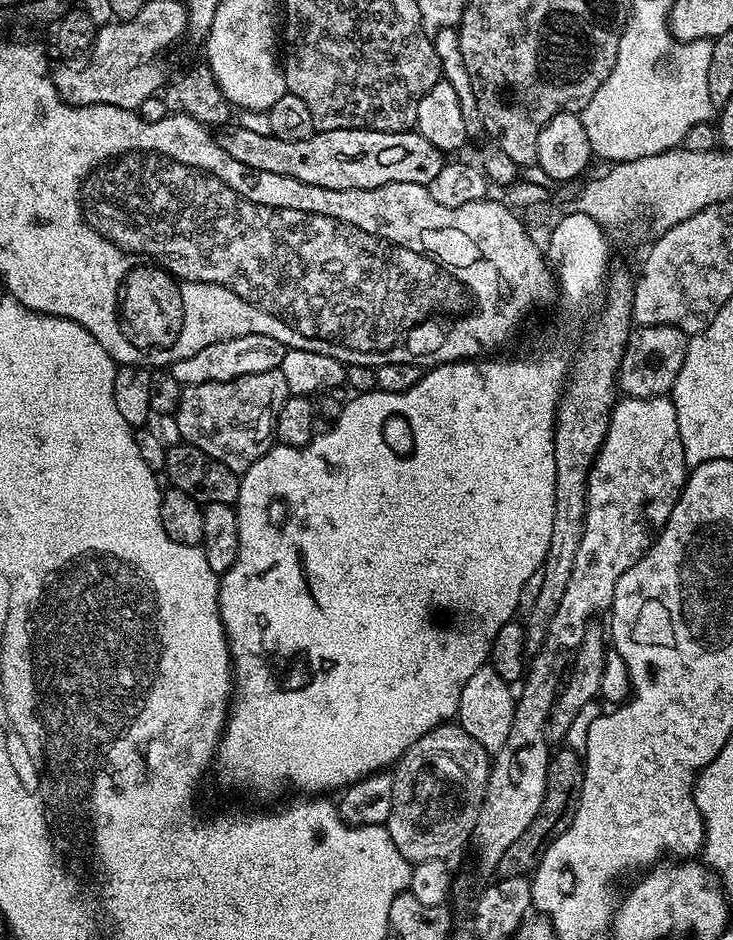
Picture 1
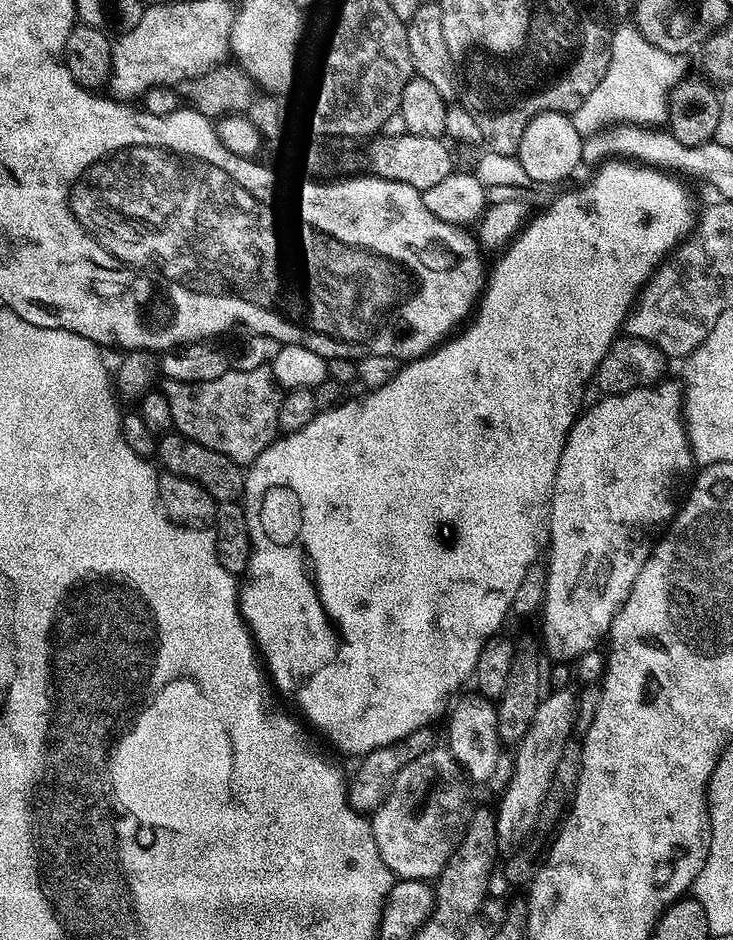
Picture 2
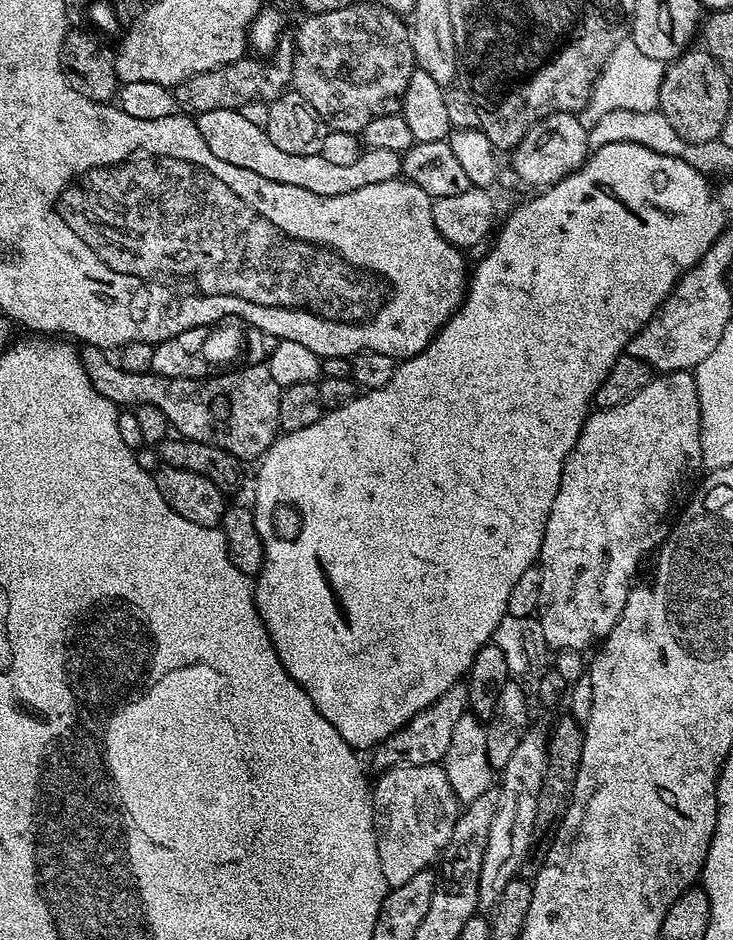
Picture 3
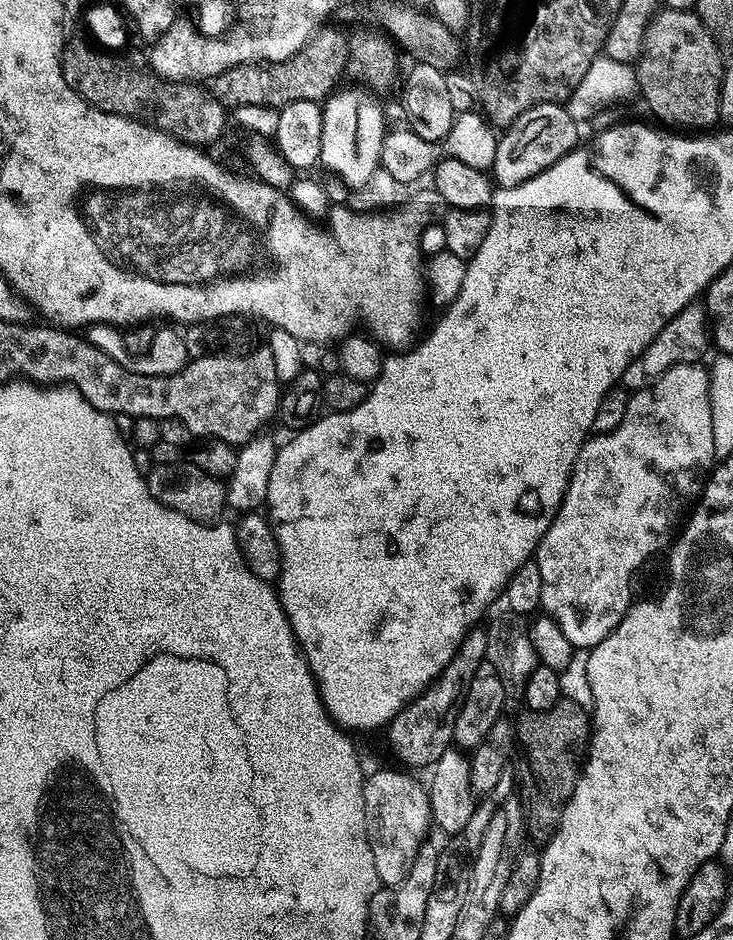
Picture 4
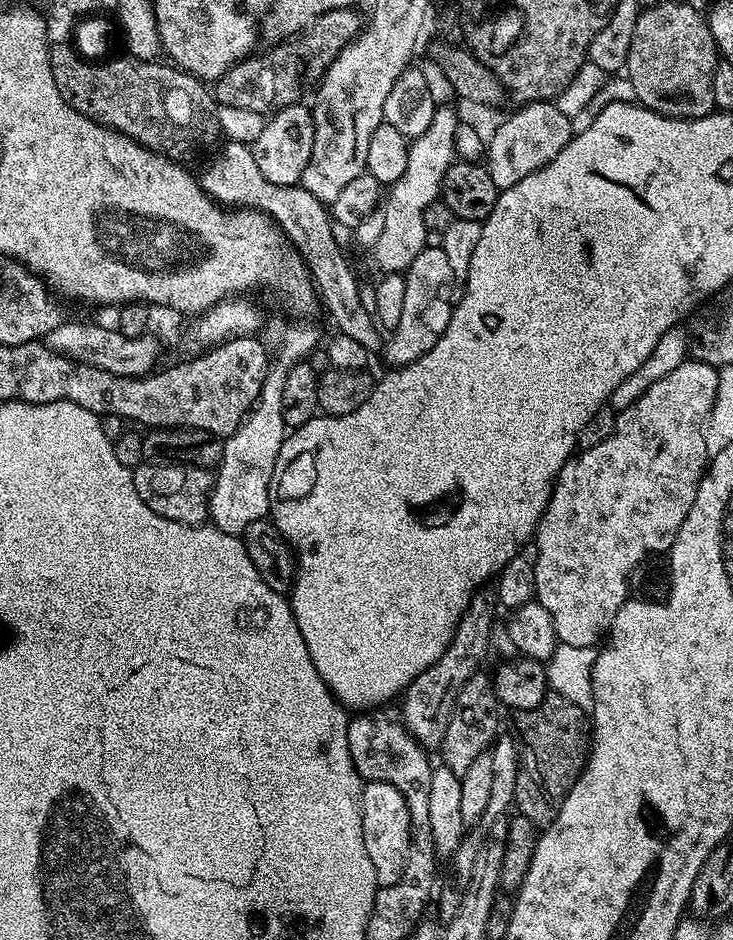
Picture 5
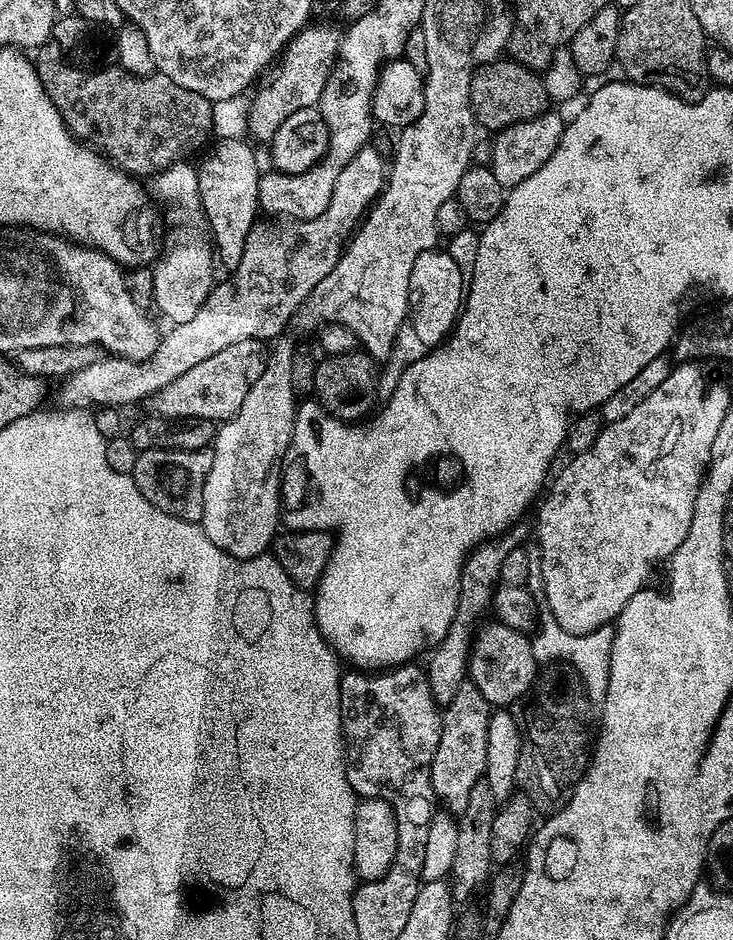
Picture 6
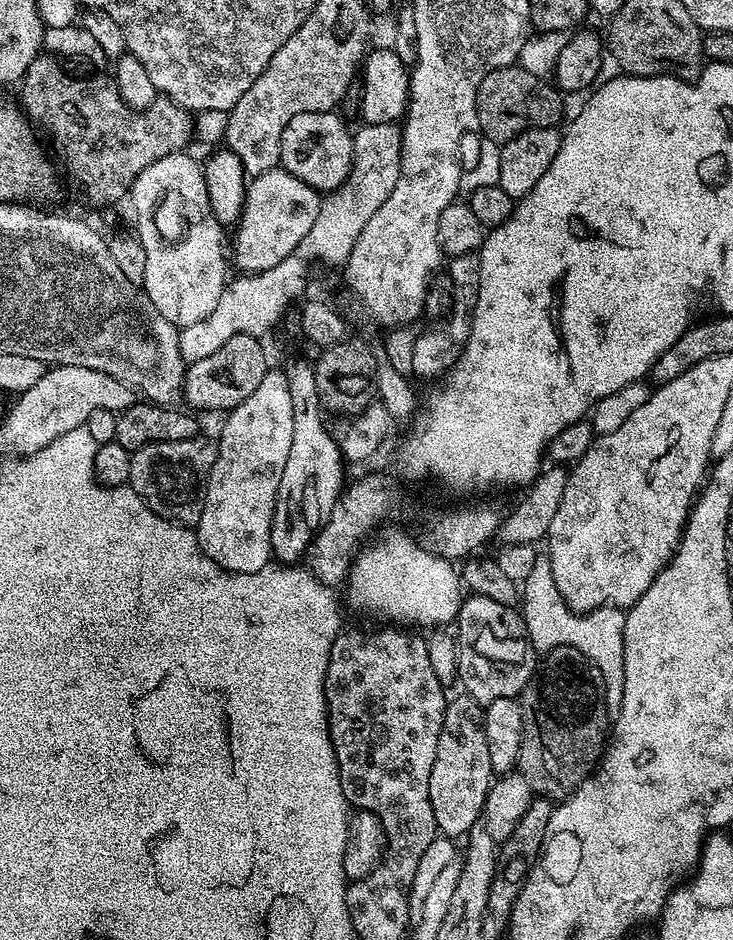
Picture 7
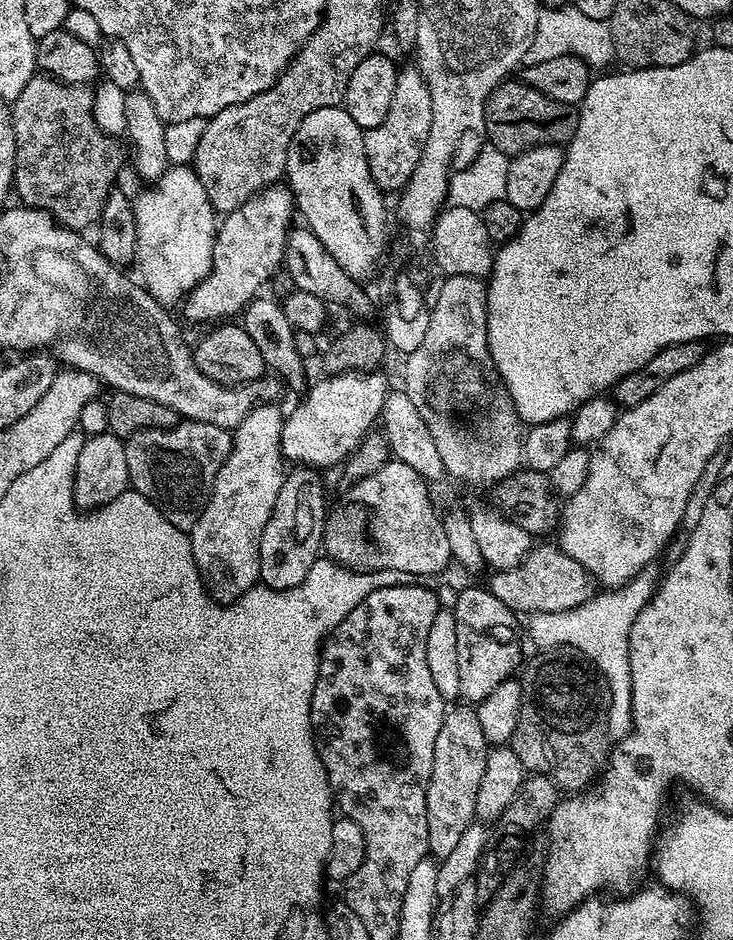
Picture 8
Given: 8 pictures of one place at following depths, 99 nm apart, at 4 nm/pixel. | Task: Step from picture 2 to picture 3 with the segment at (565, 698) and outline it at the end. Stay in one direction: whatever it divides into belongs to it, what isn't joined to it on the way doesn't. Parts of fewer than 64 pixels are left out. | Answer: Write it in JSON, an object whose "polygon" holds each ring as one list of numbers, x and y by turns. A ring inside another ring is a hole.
{"polygon":[[536,726,529,727,522,742,518,742,510,762,506,762,506,766,499,773,500,801,494,814,494,822,490,822,490,838,482,854,478,886,478,902,481,909,491,910,496,905,502,890,506,890,506,882,517,879,520,867,529,859,528,851,532,848,536,830,538,798,548,769,548,737,549,733,545,729,543,732]]}

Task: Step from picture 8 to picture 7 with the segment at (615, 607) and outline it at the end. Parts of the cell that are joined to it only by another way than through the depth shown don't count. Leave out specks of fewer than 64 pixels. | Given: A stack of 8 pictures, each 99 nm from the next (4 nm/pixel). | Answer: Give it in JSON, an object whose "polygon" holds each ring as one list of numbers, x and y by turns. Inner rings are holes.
{"polygon":[[536,551,534,566,522,582,520,613,524,619,525,635,537,653,546,653,560,645,574,646,581,650,601,677,614,673,614,688,623,688,625,613,619,608,597,608,587,613,573,612,564,604,556,589,552,560,547,551]]}

